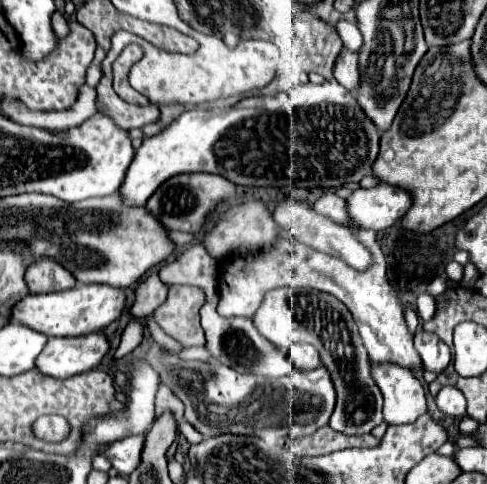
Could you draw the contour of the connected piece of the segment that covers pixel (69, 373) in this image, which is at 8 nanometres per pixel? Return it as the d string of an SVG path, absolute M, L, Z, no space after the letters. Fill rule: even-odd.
M103 331L81 337L49 337L43 353L37 357L37 369L43 375L65 379L95 369L109 353L109 339Z

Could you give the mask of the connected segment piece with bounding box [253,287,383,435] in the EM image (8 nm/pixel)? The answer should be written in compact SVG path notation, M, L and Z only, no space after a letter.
M273 289L265 295L265 301L255 313L253 323L257 331L283 353L289 353L293 343L309 343L317 349L321 363L325 369L329 369L337 393L335 411L329 419L329 427L333 431L345 435L363 435L371 433L371 429L383 421L383 397L369 373L367 349L359 337L353 315L337 297L317 289Z

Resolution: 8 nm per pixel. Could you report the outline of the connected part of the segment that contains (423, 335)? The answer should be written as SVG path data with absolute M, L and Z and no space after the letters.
M417 329L415 333L415 347L425 363L427 371L441 373L449 361L451 361L451 349L447 343L443 343L435 333L427 333L423 329Z

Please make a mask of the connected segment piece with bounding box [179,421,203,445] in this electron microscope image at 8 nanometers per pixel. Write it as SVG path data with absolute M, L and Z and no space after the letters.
M179 421L179 431L185 435L185 439L187 439L191 445L197 445L197 443L203 441L201 433L199 433L193 425L189 425L187 421Z

